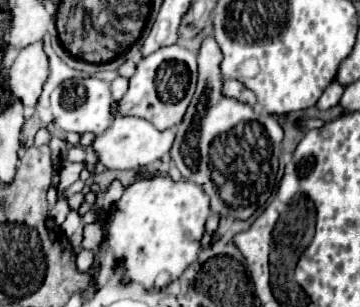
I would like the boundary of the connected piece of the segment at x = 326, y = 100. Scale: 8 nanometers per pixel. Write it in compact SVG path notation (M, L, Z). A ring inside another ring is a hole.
M331 82L329 86L331 86L331 88L325 88L325 90L323 90L323 94L321 94L321 98L319 98L319 100L317 100L317 104L315 104L319 110L329 110L329 108L337 106L337 104L339 104L339 100L341 100L343 86L341 86L341 84L337 84L337 82Z

